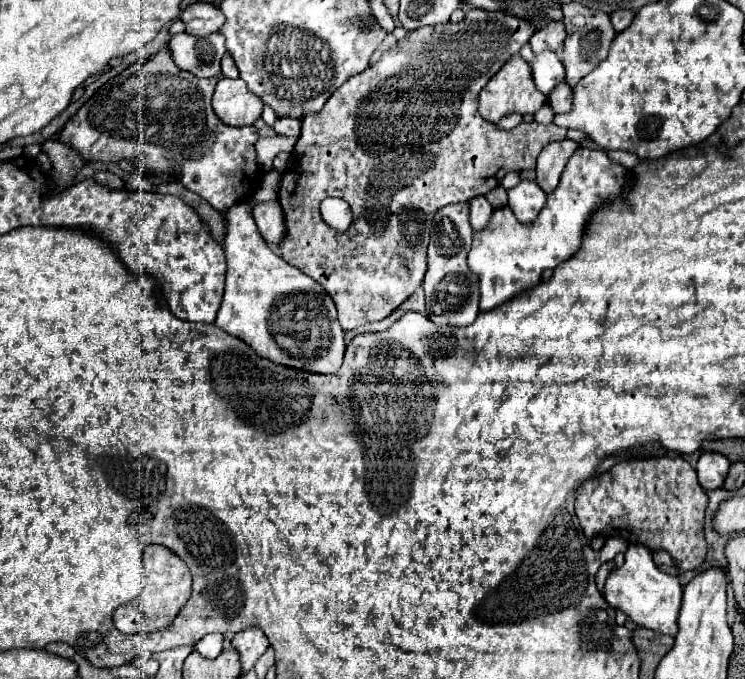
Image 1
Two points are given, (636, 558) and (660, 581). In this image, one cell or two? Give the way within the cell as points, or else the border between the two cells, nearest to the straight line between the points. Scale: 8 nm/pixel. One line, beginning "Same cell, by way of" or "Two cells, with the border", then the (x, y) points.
Same cell, by way of (660, 580)

